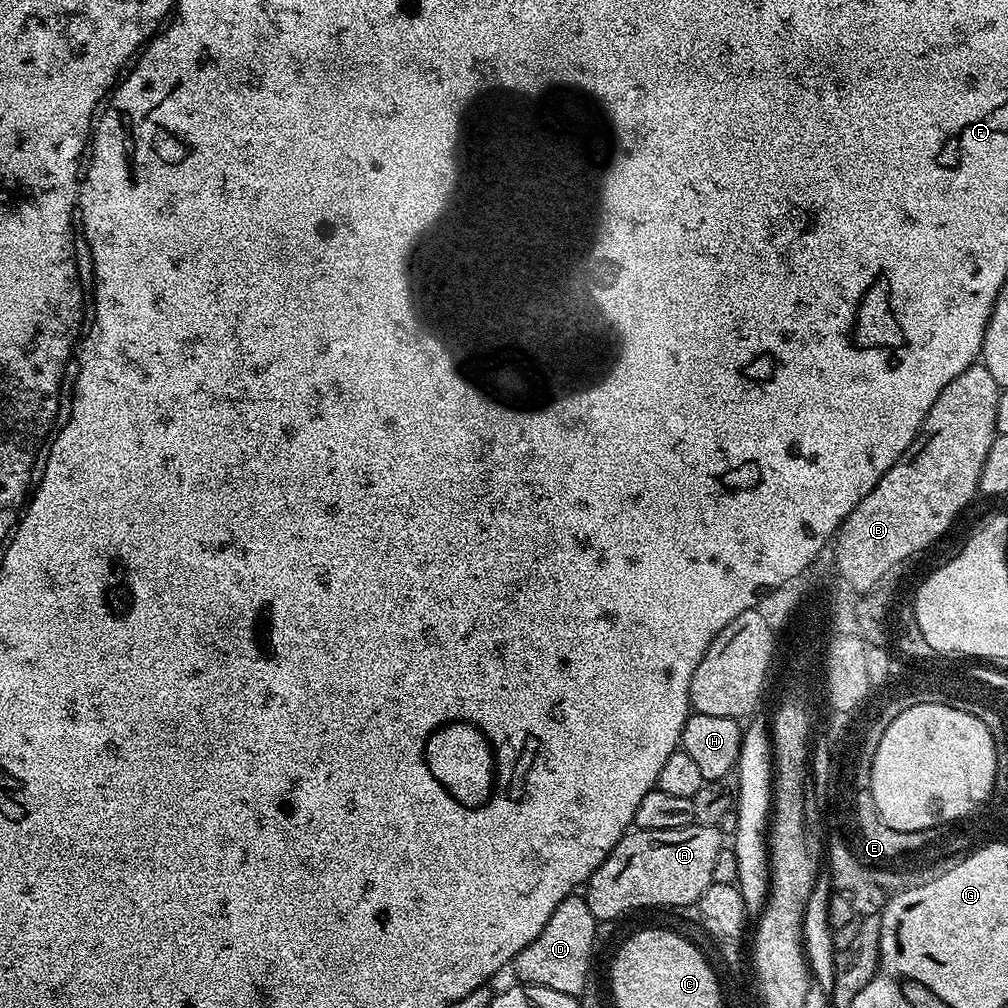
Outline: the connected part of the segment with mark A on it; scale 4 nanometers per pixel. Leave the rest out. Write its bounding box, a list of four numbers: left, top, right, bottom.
[586,823,722,922]

